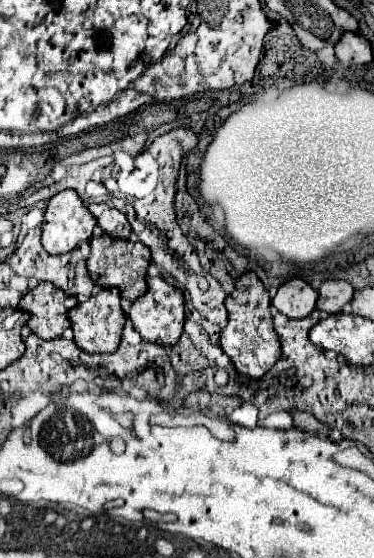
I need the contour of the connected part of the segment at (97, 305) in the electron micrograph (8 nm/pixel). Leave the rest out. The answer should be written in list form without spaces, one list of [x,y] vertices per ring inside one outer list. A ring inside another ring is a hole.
[[[117,287],[101,289],[97,295],[87,299],[85,303],[79,303],[69,311],[71,327],[75,333],[75,343],[87,351],[87,353],[113,353],[119,347],[121,333],[127,321],[127,315],[121,309],[121,293]]]

